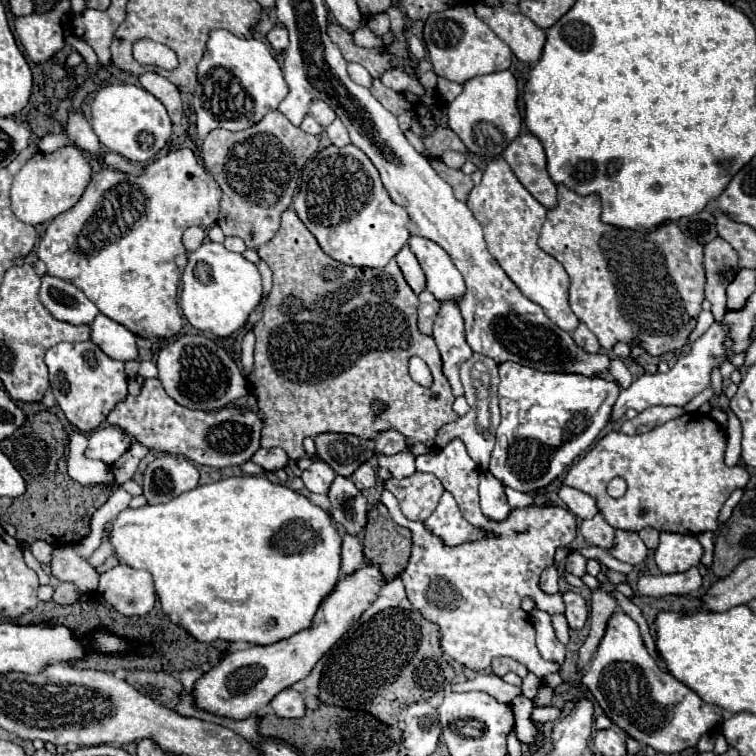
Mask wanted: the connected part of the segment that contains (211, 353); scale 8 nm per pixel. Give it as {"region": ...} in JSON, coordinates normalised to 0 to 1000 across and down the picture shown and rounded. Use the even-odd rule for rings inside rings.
{"region":[[[241,443],[209,467],[209,501],[217,517],[249,541],[283,544],[331,520],[328,504],[320,499],[312,478],[302,464],[270,443]]]}

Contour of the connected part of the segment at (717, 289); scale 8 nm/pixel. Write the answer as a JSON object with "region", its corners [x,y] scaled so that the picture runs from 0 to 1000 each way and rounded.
{"region":[[[947,313],[934,324],[931,332],[934,356],[934,396],[942,401],[944,425],[952,427],[960,411],[960,380],[976,361],[976,335],[963,319]]]}

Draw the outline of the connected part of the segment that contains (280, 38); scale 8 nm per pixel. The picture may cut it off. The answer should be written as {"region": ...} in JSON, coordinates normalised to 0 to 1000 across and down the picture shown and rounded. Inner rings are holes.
{"region":[[[362,33],[352,49],[354,49],[354,57],[360,60],[360,65],[365,65],[365,67],[373,67],[381,62],[381,41],[376,41],[376,36],[370,36],[370,33]]]}

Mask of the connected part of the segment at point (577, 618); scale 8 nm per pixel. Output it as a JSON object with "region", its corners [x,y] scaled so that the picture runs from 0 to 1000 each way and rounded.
{"region":[[[749,782],[746,784],[746,798],[749,798],[749,819],[751,819],[751,827],[754,832],[759,835],[767,835],[772,827],[775,827],[775,819],[778,819],[778,798],[775,792],[762,784],[762,782]]]}

